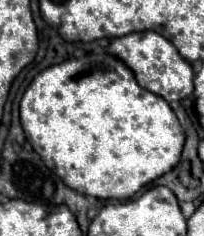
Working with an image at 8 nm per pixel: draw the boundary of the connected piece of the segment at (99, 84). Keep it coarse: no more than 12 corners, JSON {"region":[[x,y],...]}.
{"region":[[107,51],[37,73],[19,115],[71,189],[133,197],[179,163],[163,97]]}

